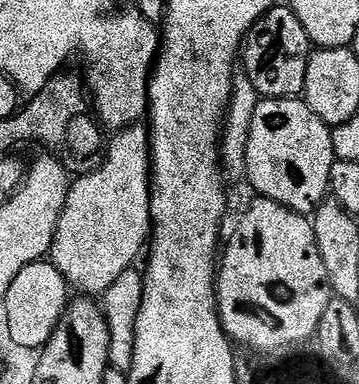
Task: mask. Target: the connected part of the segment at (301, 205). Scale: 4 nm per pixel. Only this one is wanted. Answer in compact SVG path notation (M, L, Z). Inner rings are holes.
M302 98L290 100L260 99L253 114L252 125L249 126L248 149L245 150L245 180L251 183L251 188L264 200L272 200L294 212L304 214L314 213L320 204L328 199L331 186L331 171L336 162L333 150L332 129Z

